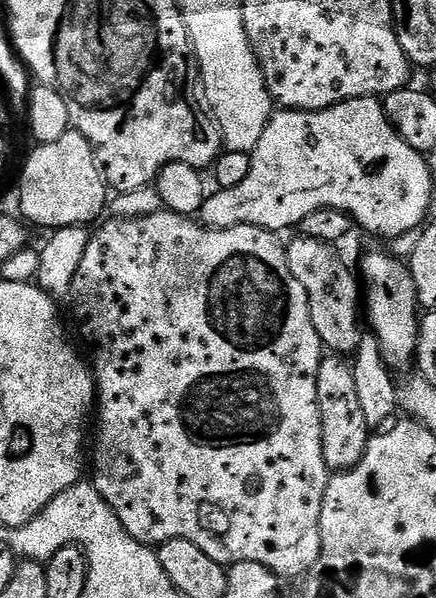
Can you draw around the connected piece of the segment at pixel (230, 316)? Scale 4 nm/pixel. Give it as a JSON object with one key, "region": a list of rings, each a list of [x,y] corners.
{"region":[[[169,211],[126,220],[106,220],[97,226],[98,230],[91,232],[68,296],[78,329],[83,339],[94,348],[92,372],[96,386],[98,434],[92,437],[92,483],[96,491],[100,491],[104,503],[116,511],[116,519],[124,523],[124,531],[140,543],[157,547],[172,539],[188,539],[188,543],[196,543],[204,555],[216,559],[221,565],[260,563],[279,579],[305,578],[316,559],[320,559],[320,511],[332,473],[324,463],[324,447],[320,439],[322,416],[316,395],[316,375],[320,375],[324,346],[320,335],[316,335],[316,327],[312,327],[308,295],[304,295],[300,279],[296,279],[292,267],[288,267],[284,241],[278,238],[281,236],[277,232],[255,225],[210,229],[197,220]]]}

